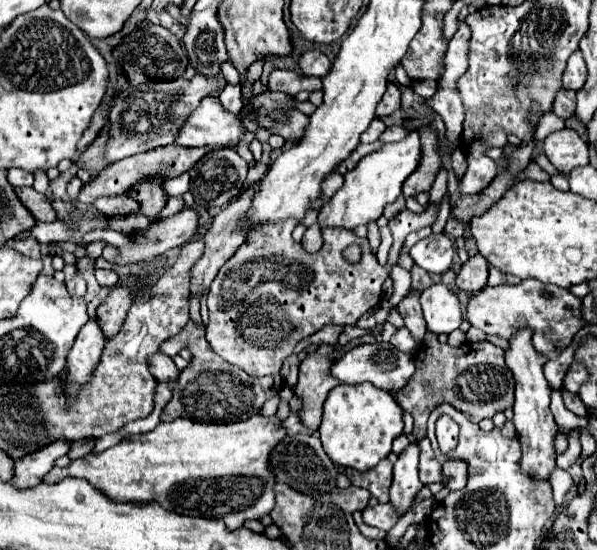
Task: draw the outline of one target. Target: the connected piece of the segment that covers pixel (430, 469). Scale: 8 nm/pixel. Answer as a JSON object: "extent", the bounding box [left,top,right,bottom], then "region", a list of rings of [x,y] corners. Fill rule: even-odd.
{"extent":[419,437,443,485],"region":[[[427,437],[419,441],[419,449],[421,449],[421,453],[419,453],[419,479],[421,479],[421,483],[423,485],[443,483],[443,475],[441,475],[443,465],[435,459]]]}

